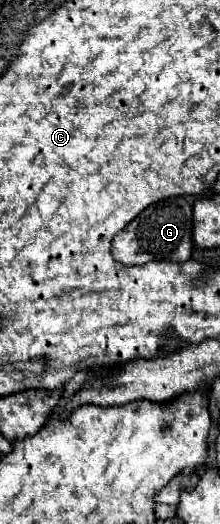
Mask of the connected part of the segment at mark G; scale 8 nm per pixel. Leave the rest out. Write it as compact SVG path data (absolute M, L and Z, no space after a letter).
M182 196L148 206L114 238L112 254L126 266L142 266L152 260L188 260L192 254L192 206Z

